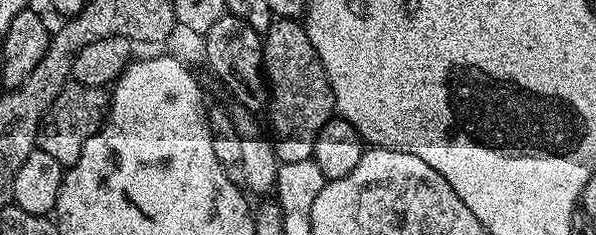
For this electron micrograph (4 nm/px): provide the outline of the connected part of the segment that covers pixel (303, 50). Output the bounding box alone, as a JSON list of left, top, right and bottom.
[262,18,336,163]

